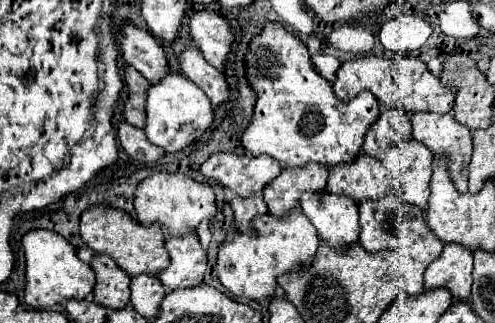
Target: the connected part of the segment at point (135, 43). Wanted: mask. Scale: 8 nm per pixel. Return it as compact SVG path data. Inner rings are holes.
M133 24L123 26L121 52L125 62L139 70L151 84L163 80L171 72L163 46L149 32L139 30Z

